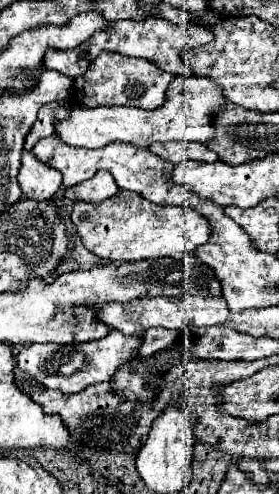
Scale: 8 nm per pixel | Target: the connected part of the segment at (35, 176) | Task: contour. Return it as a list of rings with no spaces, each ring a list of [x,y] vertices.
[[[24,151],[18,183],[24,197],[42,201],[42,199],[50,199],[58,191],[58,187],[62,185],[62,173],[42,163],[38,157],[34,157],[34,153]]]

